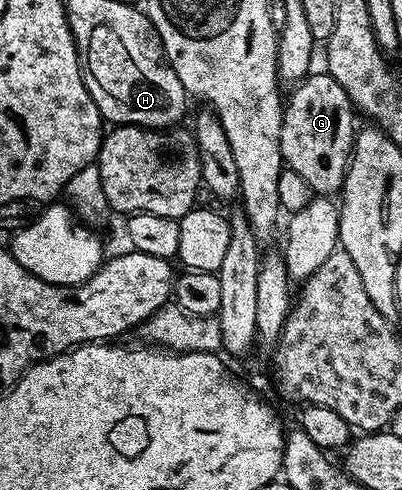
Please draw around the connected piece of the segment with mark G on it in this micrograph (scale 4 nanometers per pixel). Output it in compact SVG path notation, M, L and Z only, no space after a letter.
M308 74L285 99L281 125L283 162L301 177L319 197L335 197L343 190L347 164L355 149L357 134L356 112L351 99L341 85L329 74Z

